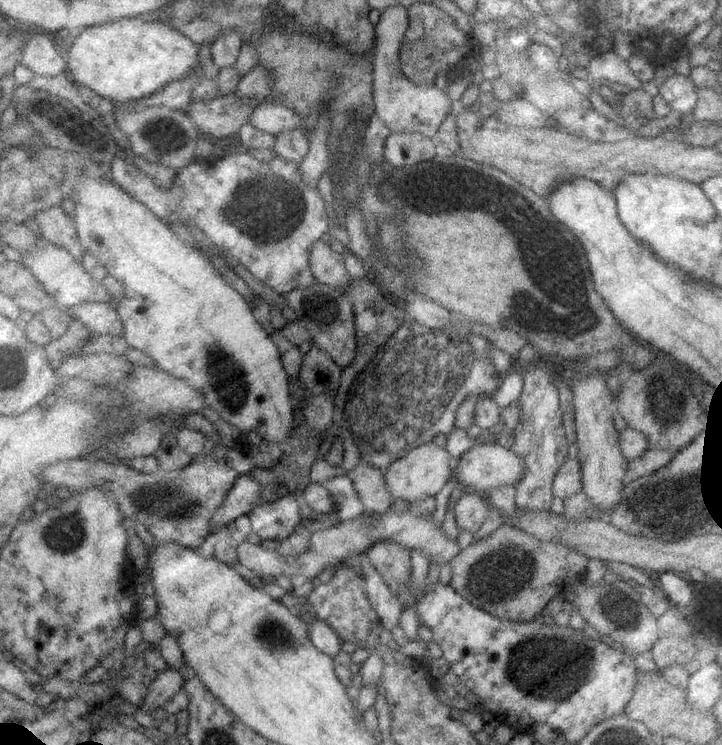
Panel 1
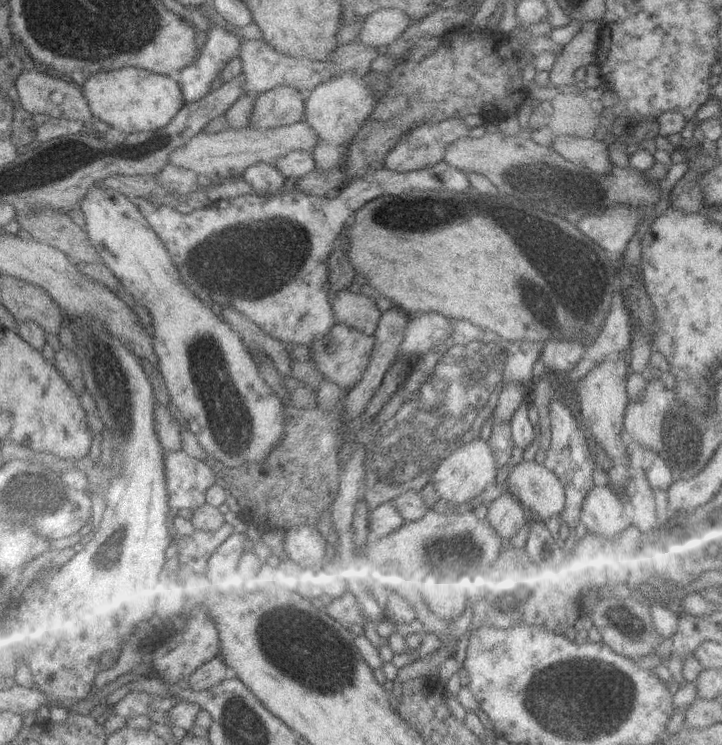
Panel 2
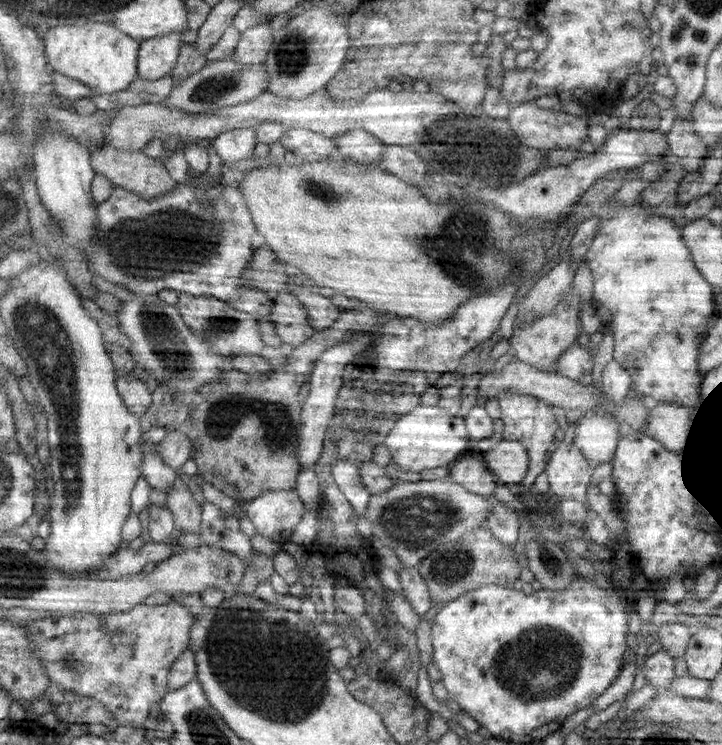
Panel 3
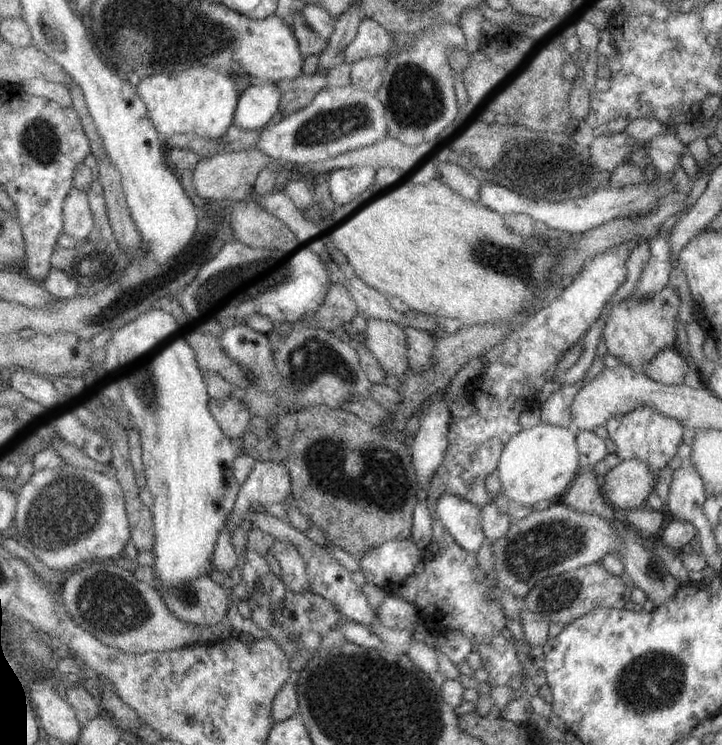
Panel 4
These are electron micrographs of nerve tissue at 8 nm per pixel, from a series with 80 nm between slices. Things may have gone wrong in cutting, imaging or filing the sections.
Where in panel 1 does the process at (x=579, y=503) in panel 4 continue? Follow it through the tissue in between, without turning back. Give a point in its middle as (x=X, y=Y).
(x=471, y=509)

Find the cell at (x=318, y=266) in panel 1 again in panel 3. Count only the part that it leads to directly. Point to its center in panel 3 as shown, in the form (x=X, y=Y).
(x=321, y=313)

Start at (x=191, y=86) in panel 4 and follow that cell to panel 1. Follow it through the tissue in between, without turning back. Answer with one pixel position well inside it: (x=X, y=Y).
(x=124, y=60)

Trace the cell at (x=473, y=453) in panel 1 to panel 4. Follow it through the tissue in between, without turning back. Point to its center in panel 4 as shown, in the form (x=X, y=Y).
(x=628, y=485)

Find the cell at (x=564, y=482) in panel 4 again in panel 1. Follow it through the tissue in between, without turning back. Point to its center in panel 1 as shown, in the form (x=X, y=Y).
(x=424, y=472)

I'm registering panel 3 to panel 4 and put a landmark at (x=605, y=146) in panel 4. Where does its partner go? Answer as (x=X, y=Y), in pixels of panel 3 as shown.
(x=522, y=125)

